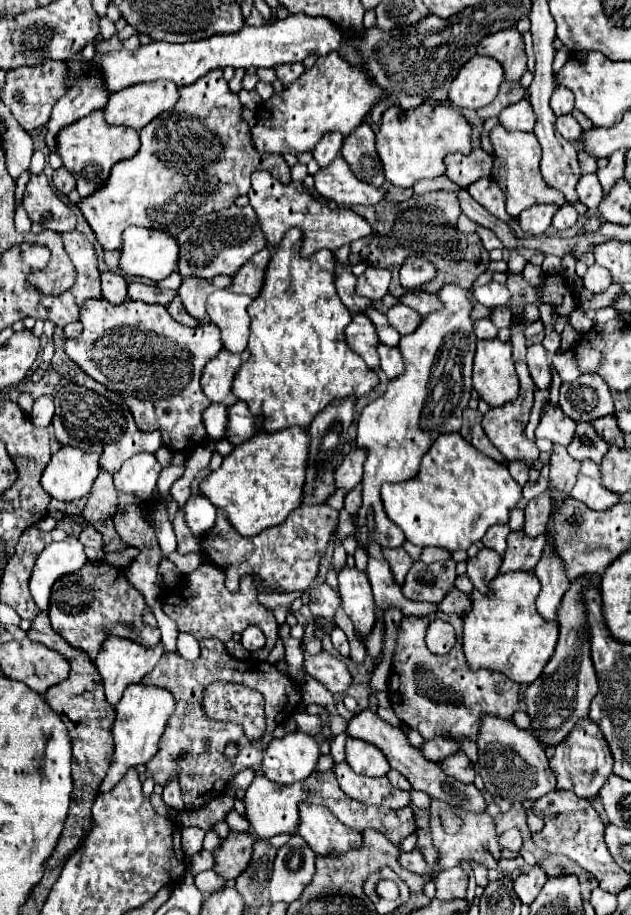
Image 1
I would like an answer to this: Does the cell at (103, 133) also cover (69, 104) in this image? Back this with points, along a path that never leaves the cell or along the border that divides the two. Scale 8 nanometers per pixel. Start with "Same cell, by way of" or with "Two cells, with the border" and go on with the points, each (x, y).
Two cells, with the border (56, 152), (57, 136), (63, 128), (77, 120), (81, 120), (81, 118), (88, 116), (95, 110), (103, 110)

